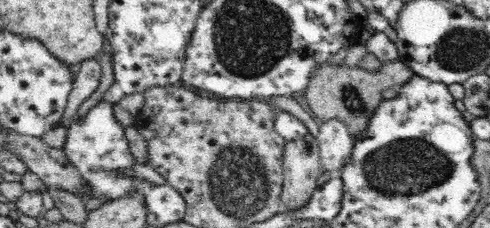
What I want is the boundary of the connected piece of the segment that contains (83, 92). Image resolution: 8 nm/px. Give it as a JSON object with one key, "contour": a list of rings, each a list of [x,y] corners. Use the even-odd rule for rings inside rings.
{"contour":[[[90,58],[81,61],[74,69],[74,84],[59,125],[68,127],[71,121],[77,118],[77,109],[81,107],[81,103],[97,89],[100,77],[103,75],[101,65],[98,62],[97,58]]]}

